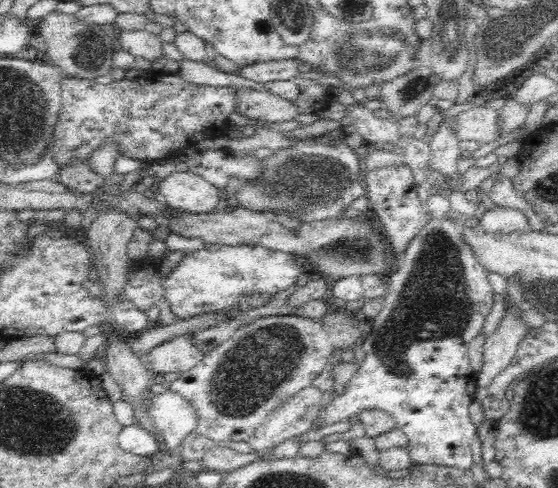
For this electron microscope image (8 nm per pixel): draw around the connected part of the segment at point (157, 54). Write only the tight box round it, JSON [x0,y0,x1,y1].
[116,29,164,62]

